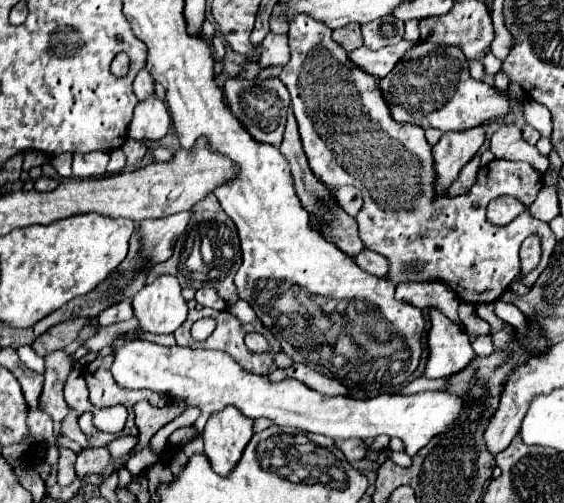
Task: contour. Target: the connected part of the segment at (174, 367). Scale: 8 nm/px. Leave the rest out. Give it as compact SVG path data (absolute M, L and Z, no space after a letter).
M124 341L112 343L114 349L114 379L126 389L150 389L158 393L168 393L182 399L188 407L198 407L202 413L194 427L202 433L206 421L212 413L224 407L236 407L244 417L258 419L266 417L276 425L294 427L308 433L320 433L330 439L350 439L358 437L362 441L374 439L378 435L398 437L406 445L406 453L414 457L430 439L452 429L456 423L466 421L470 425L480 425L484 415L484 405L466 405L464 399L448 391L420 391L414 395L378 395L366 401L350 397L328 397L322 395L298 379L270 381L268 377L254 375L242 369L224 351L212 349L190 349L190 347L164 347L152 341Z

